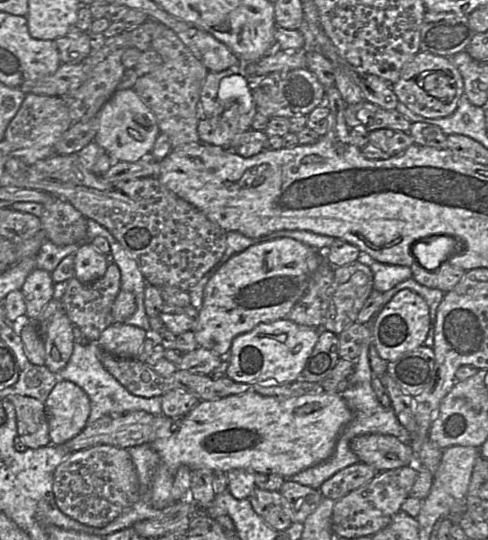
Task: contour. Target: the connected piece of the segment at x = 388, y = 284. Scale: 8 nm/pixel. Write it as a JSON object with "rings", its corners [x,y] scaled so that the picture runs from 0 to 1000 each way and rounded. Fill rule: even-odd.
{"rings":[[[738,465],[734,483],[758,493],[766,509],[764,535],[781,543],[844,513],[844,500],[838,493],[779,485],[766,481],[750,467]]]}

